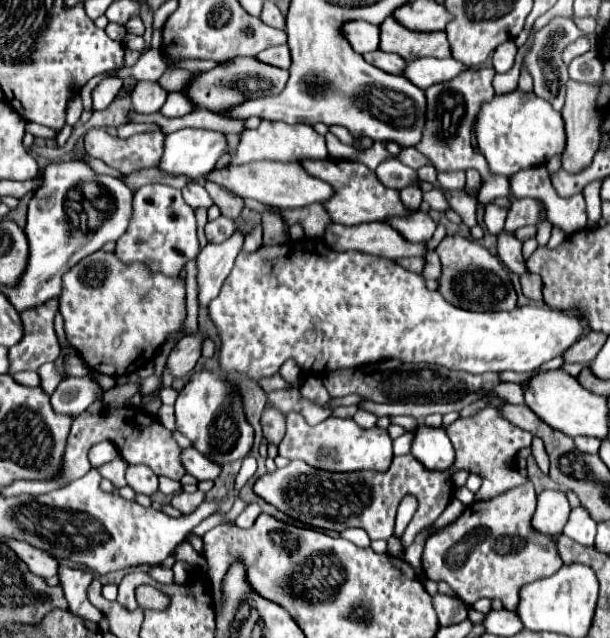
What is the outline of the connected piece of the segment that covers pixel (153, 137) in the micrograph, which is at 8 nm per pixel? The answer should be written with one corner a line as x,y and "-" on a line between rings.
93,128
85,134
85,152
123,174
129,174
139,168
155,168
155,162
159,162
159,154
163,152
163,134
145,132
121,140
105,130

